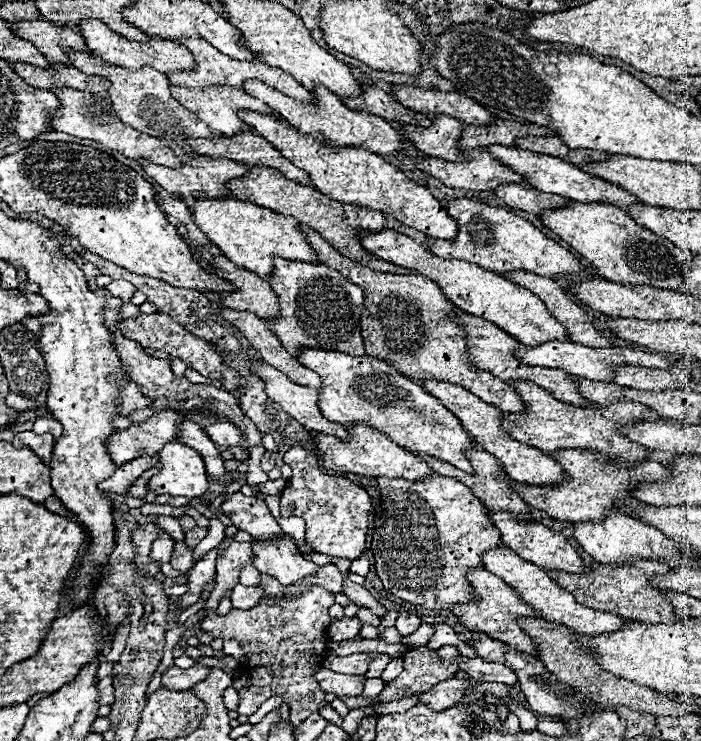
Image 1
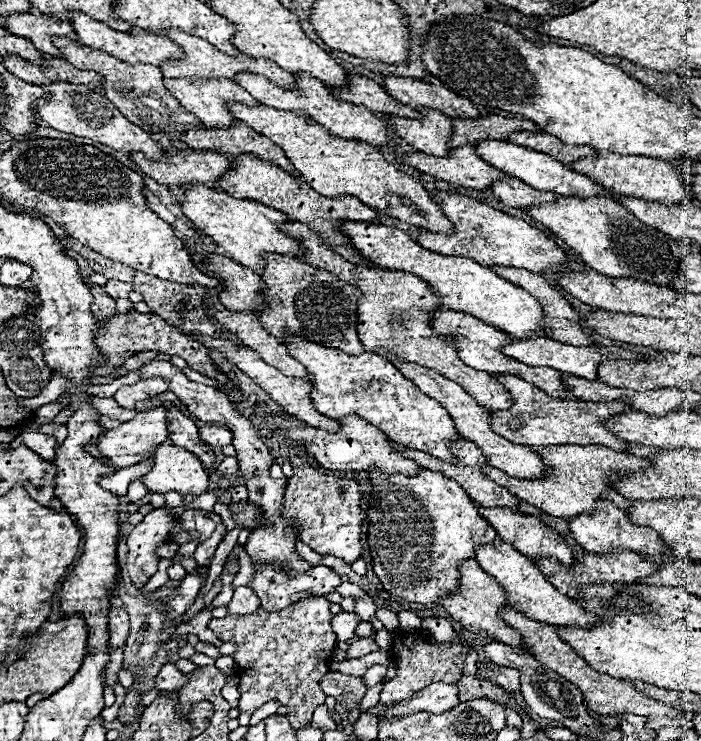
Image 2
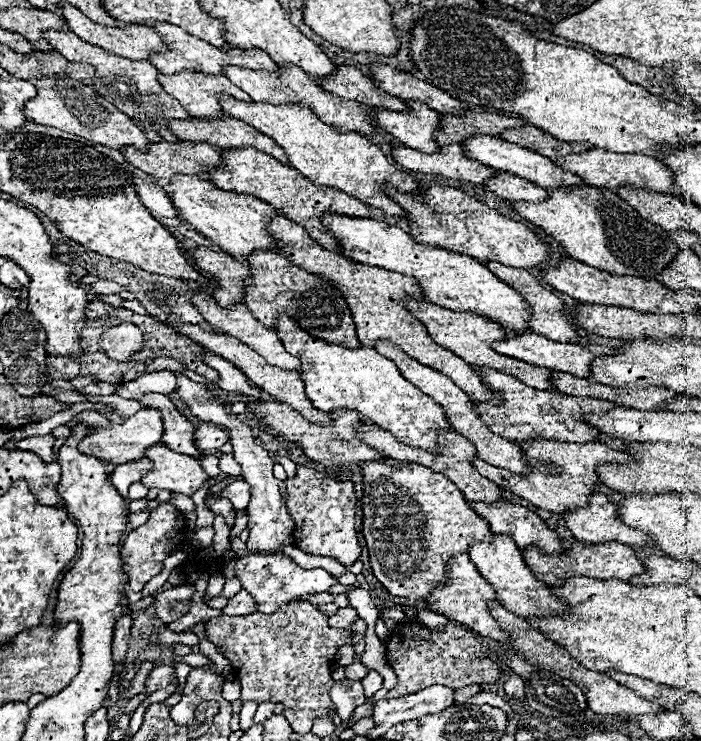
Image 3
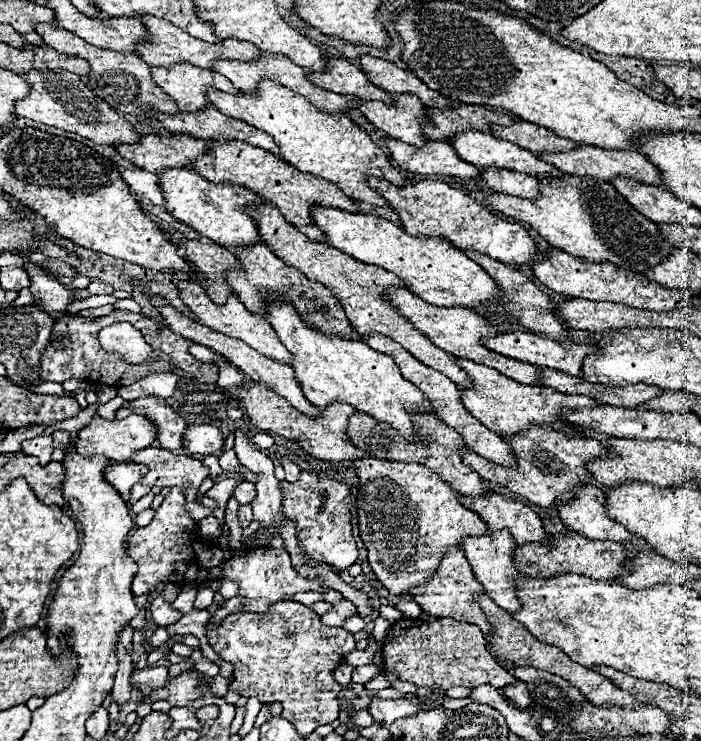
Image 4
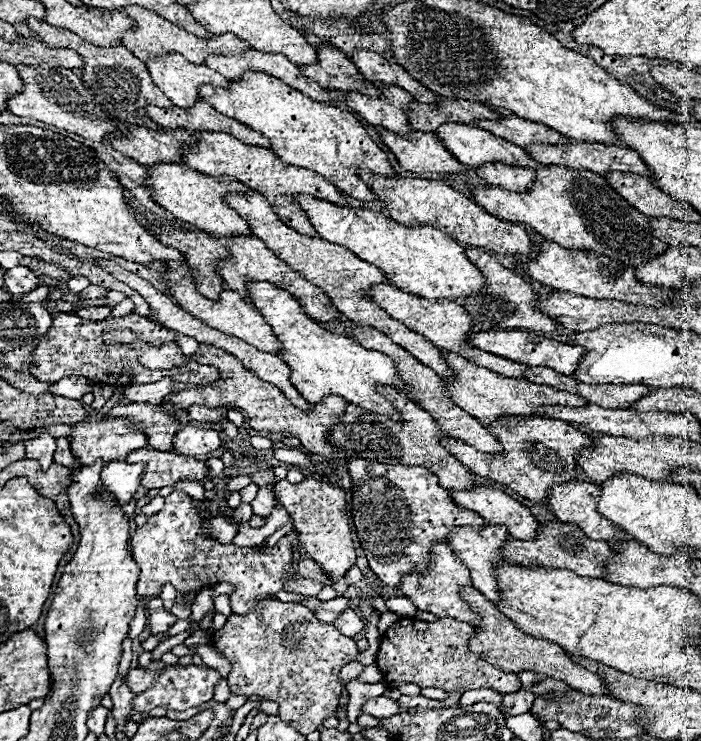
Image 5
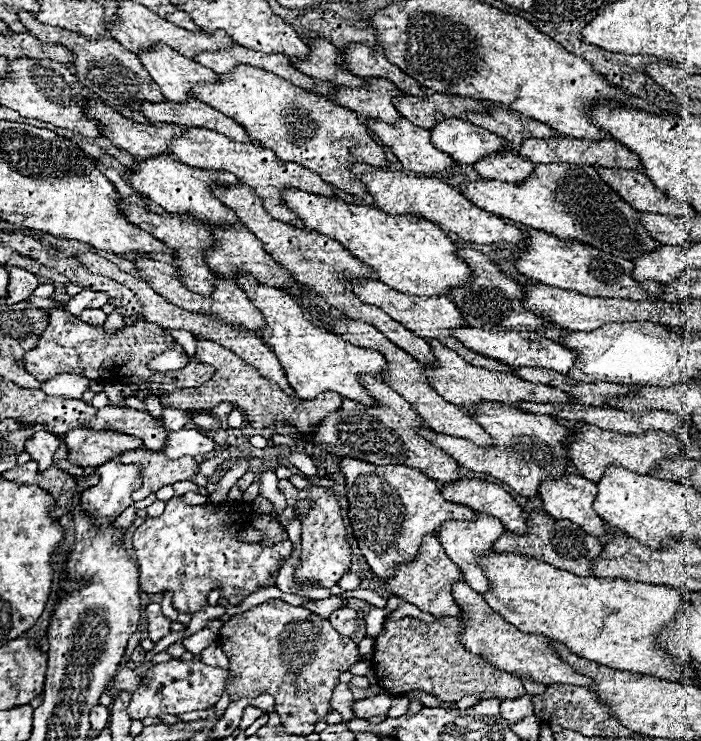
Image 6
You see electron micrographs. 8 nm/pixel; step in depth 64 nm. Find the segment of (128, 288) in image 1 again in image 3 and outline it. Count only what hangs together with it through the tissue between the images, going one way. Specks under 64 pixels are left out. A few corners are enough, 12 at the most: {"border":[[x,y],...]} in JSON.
{"border":[[108,280],[90,284],[92,294],[118,294],[120,284]]}

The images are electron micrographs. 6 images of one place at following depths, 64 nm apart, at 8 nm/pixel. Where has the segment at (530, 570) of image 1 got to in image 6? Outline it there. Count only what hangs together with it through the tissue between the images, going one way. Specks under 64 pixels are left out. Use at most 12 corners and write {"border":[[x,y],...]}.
{"border":[[444,522],[438,540],[476,592],[488,578],[476,556],[504,534],[502,522]]}

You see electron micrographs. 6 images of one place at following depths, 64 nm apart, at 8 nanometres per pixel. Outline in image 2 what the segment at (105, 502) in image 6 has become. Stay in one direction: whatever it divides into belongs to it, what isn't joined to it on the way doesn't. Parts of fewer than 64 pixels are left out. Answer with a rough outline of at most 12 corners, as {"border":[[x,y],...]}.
{"border":[[148,458],[102,478],[106,490],[126,496],[128,486],[152,470]]}

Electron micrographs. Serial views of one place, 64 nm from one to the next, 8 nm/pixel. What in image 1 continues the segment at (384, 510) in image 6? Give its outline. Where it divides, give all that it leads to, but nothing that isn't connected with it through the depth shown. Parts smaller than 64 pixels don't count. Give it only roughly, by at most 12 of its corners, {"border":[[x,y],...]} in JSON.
{"border":[[376,478],[384,588],[448,610],[500,546],[454,478]]}

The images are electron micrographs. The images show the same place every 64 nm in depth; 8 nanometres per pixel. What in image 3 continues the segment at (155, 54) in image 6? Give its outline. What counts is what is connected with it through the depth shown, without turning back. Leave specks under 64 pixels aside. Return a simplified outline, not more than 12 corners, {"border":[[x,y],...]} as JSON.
{"border":[[158,74],[190,116],[216,118],[216,94],[252,100],[220,74]]}

